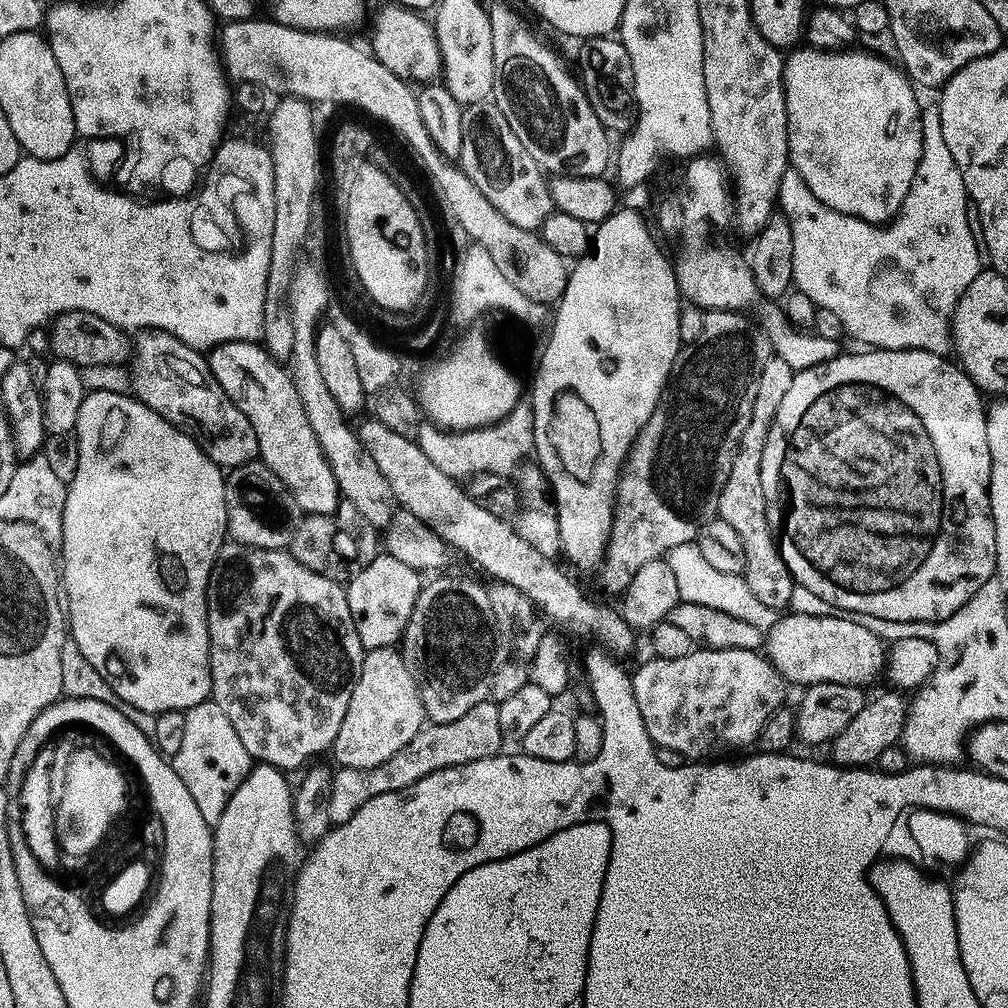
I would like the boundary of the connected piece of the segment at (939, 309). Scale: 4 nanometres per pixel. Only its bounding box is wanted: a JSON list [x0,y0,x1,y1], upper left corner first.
[779,107,982,357]

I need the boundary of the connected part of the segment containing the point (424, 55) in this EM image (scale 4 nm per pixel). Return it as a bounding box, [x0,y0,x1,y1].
[370,2,444,86]

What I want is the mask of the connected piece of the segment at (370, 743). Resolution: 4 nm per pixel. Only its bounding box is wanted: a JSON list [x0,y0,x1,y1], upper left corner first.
[334,648,425,772]

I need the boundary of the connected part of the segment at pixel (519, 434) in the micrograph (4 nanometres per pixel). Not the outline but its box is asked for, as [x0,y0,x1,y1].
[418,402,536,482]

